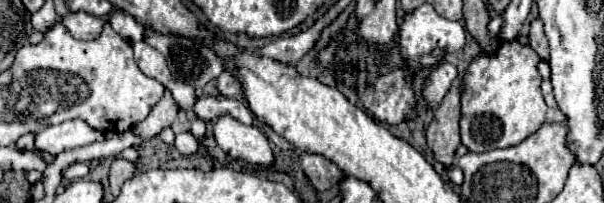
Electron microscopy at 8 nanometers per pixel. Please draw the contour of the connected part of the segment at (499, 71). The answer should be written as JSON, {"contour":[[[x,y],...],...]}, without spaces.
{"contour":[[[511,41],[499,47],[497,53],[477,57],[465,73],[465,89],[461,93],[461,143],[475,153],[505,149],[521,143],[525,137],[539,131],[543,123],[565,123],[567,118],[559,108],[549,108],[541,95],[541,75],[537,71],[539,57],[529,45]]]}

